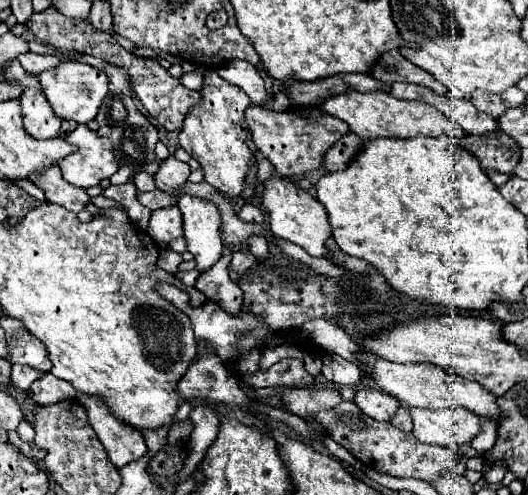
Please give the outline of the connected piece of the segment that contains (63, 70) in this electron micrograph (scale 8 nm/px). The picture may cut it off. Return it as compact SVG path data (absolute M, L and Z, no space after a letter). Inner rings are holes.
M63 59L61 65L53 67L53 69L45 69L41 75L41 87L43 93L47 97L47 101L51 103L51 107L55 109L55 113L59 113L59 117L63 119L75 119L77 123L89 123L97 111L99 105L103 101L103 97L107 95L107 75L87 63L79 63L79 61L69 61Z

